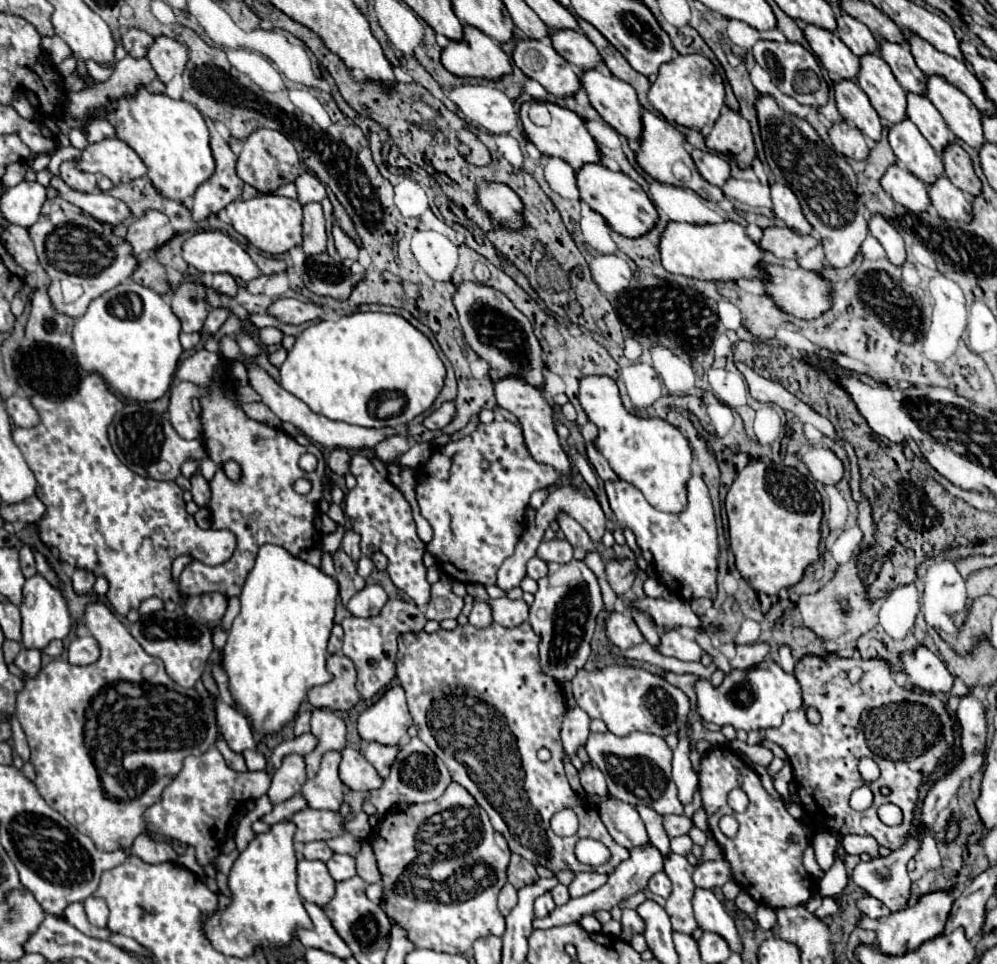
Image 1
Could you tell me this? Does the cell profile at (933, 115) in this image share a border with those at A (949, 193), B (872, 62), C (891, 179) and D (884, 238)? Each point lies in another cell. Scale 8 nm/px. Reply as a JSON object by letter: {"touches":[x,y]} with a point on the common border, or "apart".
{"A":"apart","B":{"touches":[906,104]},"C":"apart","D":"apart"}

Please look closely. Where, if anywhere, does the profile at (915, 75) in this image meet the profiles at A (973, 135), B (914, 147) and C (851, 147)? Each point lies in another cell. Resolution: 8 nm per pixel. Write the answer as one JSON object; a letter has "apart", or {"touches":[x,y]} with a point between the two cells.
{"A":{"touches":[925,85]},"B":"apart","C":"apart"}

